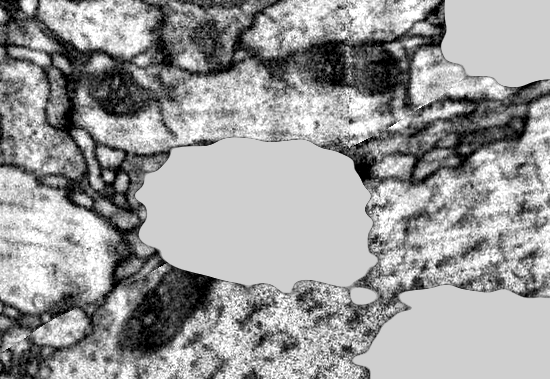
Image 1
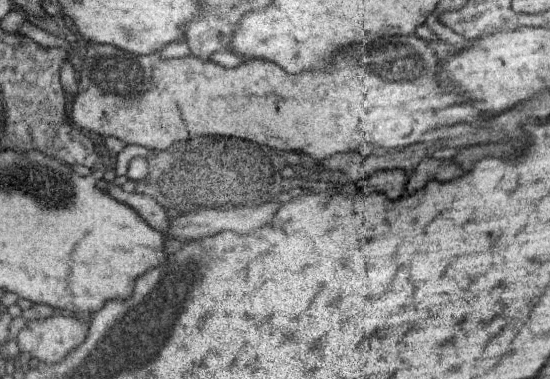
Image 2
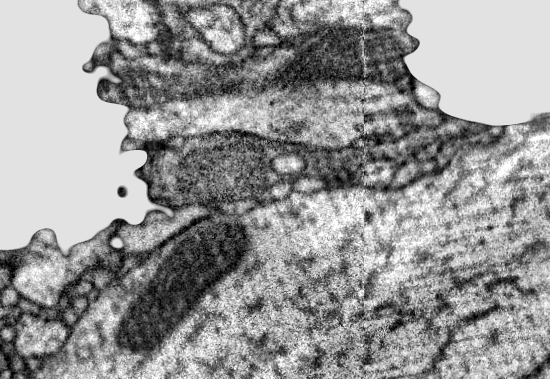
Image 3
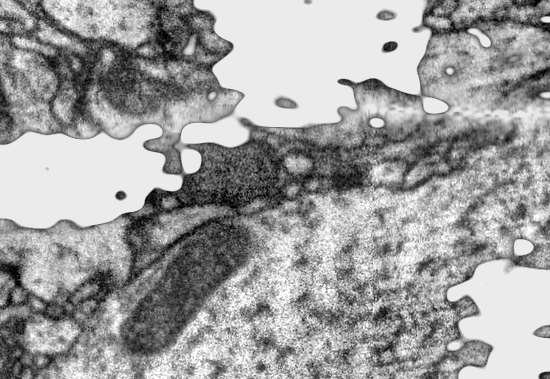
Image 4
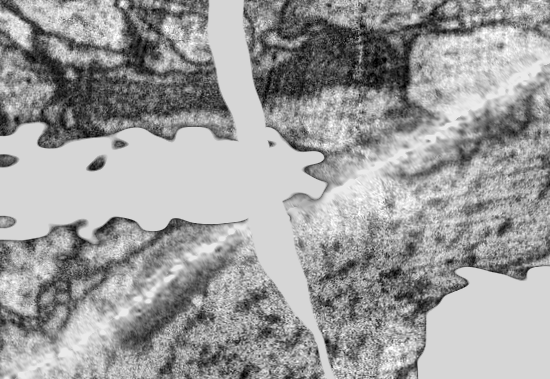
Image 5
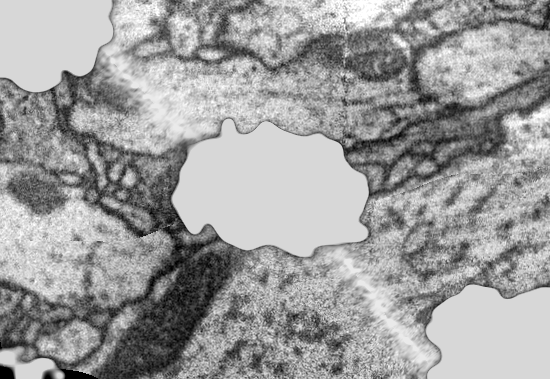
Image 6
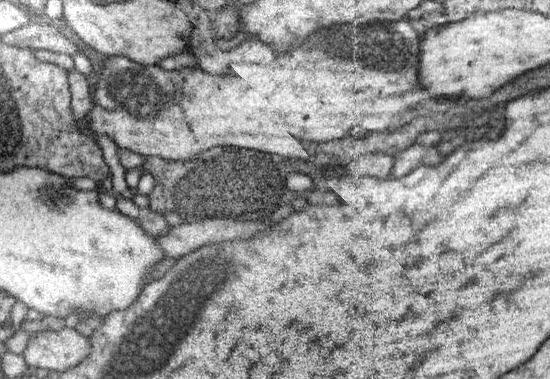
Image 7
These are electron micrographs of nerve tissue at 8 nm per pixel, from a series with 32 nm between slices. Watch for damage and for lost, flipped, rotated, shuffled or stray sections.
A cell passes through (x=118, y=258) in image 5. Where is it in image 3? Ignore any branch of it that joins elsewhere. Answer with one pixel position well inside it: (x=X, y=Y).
(x=136, y=237)

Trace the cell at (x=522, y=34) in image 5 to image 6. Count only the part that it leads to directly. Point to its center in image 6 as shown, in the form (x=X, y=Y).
(x=469, y=70)

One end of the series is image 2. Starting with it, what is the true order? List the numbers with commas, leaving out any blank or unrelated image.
2, 6, 7, 1, 4, 3, 5

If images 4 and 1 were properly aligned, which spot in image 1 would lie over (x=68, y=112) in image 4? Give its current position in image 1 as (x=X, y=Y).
(x=61, y=118)

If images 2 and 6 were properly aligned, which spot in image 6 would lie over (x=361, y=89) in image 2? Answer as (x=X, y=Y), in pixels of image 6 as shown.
(x=342, y=86)

